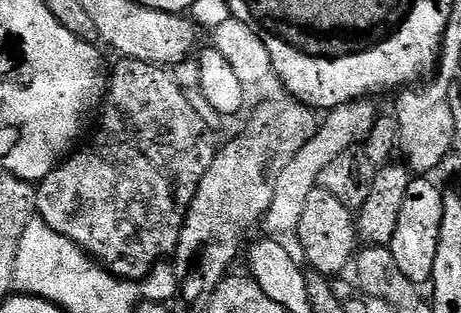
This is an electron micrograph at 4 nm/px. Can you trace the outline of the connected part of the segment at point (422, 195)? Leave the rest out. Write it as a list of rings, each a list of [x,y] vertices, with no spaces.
[[[428,178],[409,179],[406,186],[406,198],[402,198],[402,210],[398,214],[398,226],[394,229],[394,238],[390,245],[394,262],[417,286],[424,286],[434,274],[434,258],[438,254],[438,234],[442,231],[442,206],[444,192]]]

